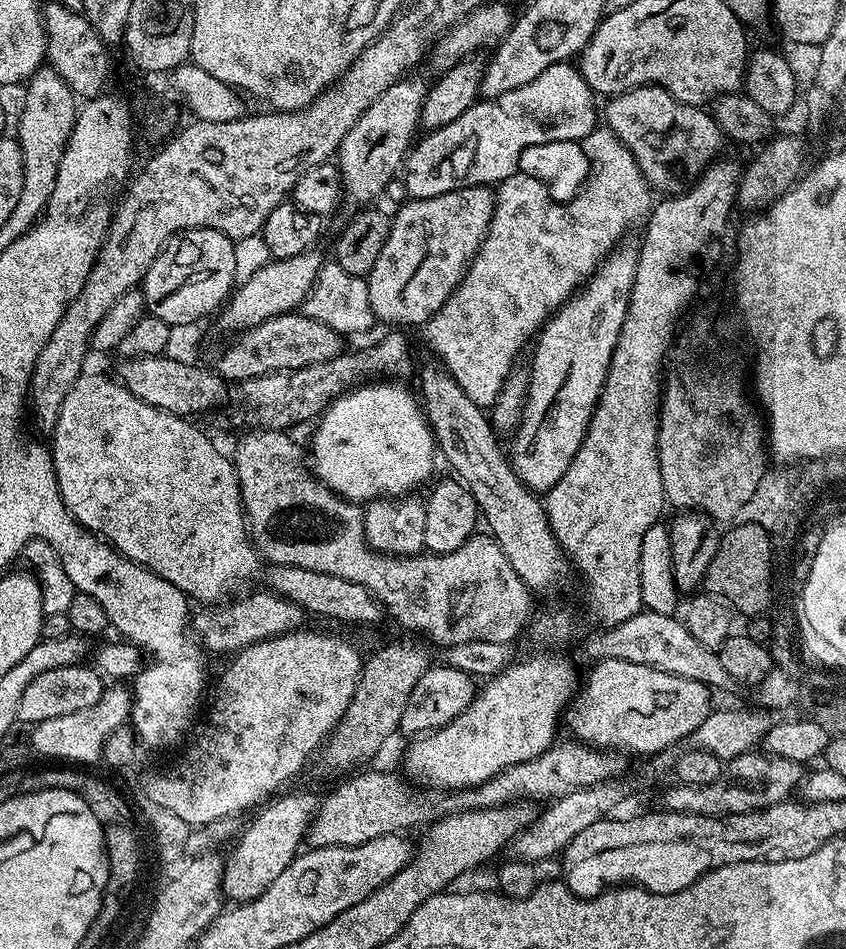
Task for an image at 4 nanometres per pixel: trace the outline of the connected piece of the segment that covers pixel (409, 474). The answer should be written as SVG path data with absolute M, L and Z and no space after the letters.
M368 382L345 392L324 409L315 425L317 428L312 436L312 460L310 456L314 475L345 500L376 502L381 498L403 498L413 491L415 484L433 479L434 437L428 426L428 417L424 415L417 397L412 397L400 384L403 383Z

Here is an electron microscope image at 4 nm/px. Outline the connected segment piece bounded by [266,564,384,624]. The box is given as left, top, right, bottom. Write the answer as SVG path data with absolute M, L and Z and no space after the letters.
M289 564L271 565L269 569L266 576L267 587L299 605L311 615L314 613L332 620L352 624L374 624L384 616L383 608L380 607L376 599L369 594L364 586L360 586L356 582L347 582L344 578Z

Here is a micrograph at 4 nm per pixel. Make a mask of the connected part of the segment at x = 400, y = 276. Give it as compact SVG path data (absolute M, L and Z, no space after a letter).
M491 187L456 189L450 190L449 193L440 194L438 197L422 198L421 200L408 198L405 201L405 204L397 210L396 216L394 212L394 215L391 217L392 229L386 238L386 246L382 246L382 254L378 254L378 262L374 262L374 266L366 277L368 281L366 303L371 315L377 321L380 319L385 320L388 324L392 324L388 326L400 326L396 324L416 324L416 326L422 326L435 312L442 310L442 306L450 298L450 294L454 294L454 290L462 282L464 272L468 269L468 263L476 256L476 252L480 248L480 243L484 240L484 235L488 232L488 227L494 214L494 206L496 205L496 197Z

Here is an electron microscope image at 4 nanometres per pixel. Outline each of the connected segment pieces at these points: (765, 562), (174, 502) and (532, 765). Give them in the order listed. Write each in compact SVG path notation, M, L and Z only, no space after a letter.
M737 523L732 527L736 528L720 536L718 554L714 554L714 562L706 570L703 587L735 611L737 608L744 612L745 617L758 616L773 603L768 597L768 569L774 563L772 537L759 524Z
M81 374L74 382L70 394L66 394L66 402L62 402L62 410L58 412L56 429L50 433L50 451L54 470L58 478L58 490L63 511L67 512L89 531L103 537L126 559L150 569L154 574L161 576L166 581L173 583L178 590L185 593L193 601L201 600L204 606L216 606L229 598L236 598L245 591L243 589L256 576L256 571L262 565L262 557L256 551L256 545L252 542L249 529L246 527L244 503L240 497L240 483L236 477L236 465L228 460L212 445L212 440L200 428L195 428L191 419L176 416L173 412L162 412L159 408L142 402L119 379L108 376L88 376Z
M579 742L560 743L553 743L538 758L510 765L477 788L449 792L425 790L415 783L407 784L402 777L392 772L357 771L343 779L346 781L338 785L328 797L323 797L307 830L307 847L358 847L383 835L407 833L407 828L423 829L452 813L498 808L513 802L560 800L566 794L592 788L595 784L615 780L621 775L625 760L623 755Z

